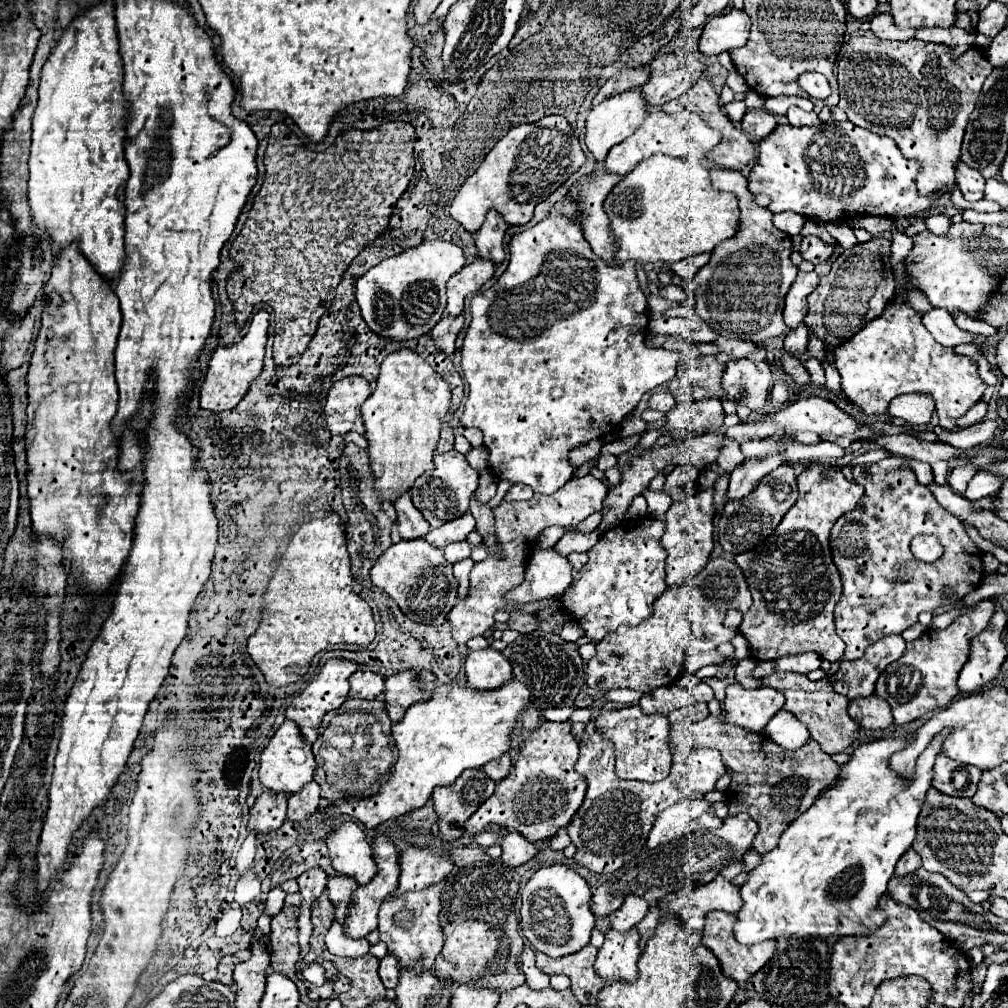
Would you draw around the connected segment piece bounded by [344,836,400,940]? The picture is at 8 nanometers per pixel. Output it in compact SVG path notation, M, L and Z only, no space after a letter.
M378 836L372 842L372 850L374 850L374 858L378 864L378 874L374 876L374 880L366 886L358 886L350 898L350 912L346 914L346 922L344 922L344 934L358 940L358 938L366 938L372 930L376 930L378 926L378 908L380 904L390 898L396 892L398 886L398 876L400 876L400 868L398 868L398 854L396 854L396 844L390 842L384 836Z

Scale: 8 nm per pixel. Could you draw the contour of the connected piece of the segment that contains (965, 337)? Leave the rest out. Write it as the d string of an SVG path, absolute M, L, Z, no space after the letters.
M946 310L926 312L922 322L924 322L926 330L934 336L936 342L950 346L950 348L956 348L958 344L972 344L980 354L984 354L984 346L986 346L988 340L980 334L970 334L970 332L960 330L954 324L954 318Z

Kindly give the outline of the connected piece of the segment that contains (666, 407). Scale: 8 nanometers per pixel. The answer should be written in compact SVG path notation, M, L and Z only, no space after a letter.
M654 392L648 400L648 406L652 410L658 410L658 412L664 412L668 414L672 408L674 408L674 398L670 392Z

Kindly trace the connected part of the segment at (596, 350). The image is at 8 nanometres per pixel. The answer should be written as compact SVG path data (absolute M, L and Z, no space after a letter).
M552 212L546 216L542 222L536 226L528 228L522 234L516 234L508 246L510 250L510 262L506 272L498 278L498 282L486 290L484 294L476 294L470 300L470 310L472 310L472 322L466 332L464 344L462 344L462 372L468 380L468 400L464 404L464 414L460 418L462 426L476 426L484 432L484 448L488 448L488 466L494 472L496 478L508 480L512 484L522 482L530 486L534 492L540 494L554 494L558 488L562 488L574 474L574 466L568 460L568 454L574 448L586 446L592 438L602 438L608 434L618 432L618 426L630 412L636 408L640 398L664 384L666 380L674 378L676 374L676 364L680 360L680 352L668 352L664 348L648 348L646 346L646 332L648 332L648 316L646 316L646 296L638 286L636 278L636 268L640 268L636 262L628 260L626 268L610 268L598 256L592 252L590 244L586 244L582 236L582 228L578 224L570 224L564 216L558 212Z

